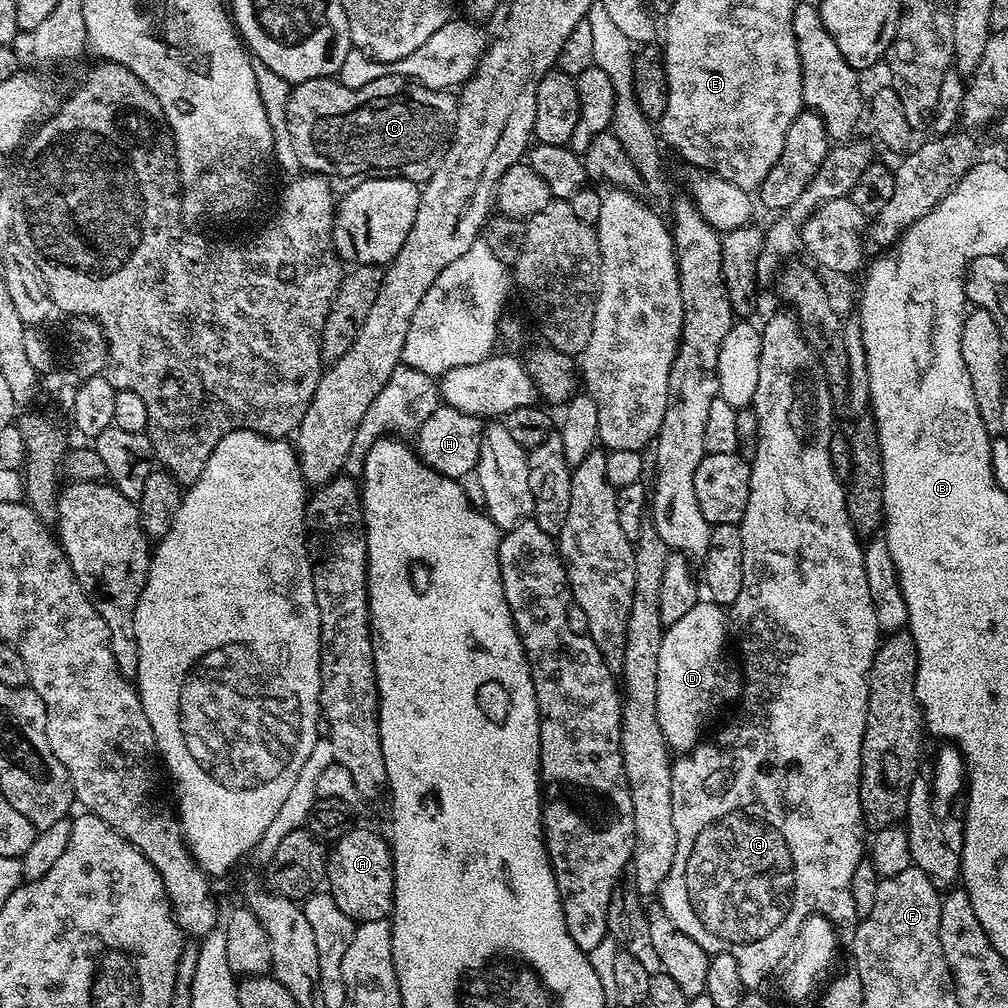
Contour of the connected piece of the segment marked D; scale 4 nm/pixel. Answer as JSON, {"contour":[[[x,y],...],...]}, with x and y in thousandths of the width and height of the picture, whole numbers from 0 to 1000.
{"contour":[[[705,597],[690,598],[673,617],[660,622],[653,645],[651,707],[664,743],[672,742],[672,747],[686,747],[695,737],[698,717],[705,712],[706,705],[717,694],[729,695],[736,686],[735,672],[722,667],[722,655],[718,652],[722,627],[724,631],[719,604]]]}

